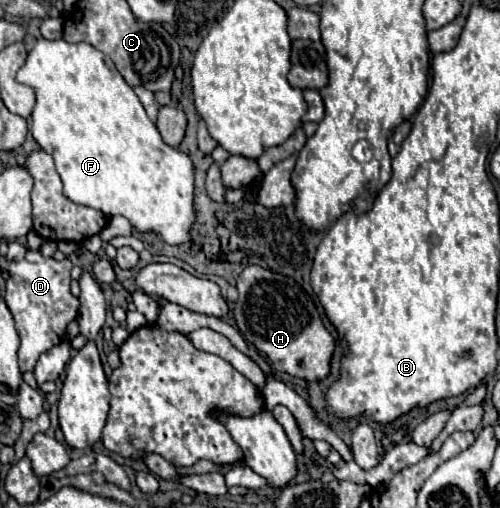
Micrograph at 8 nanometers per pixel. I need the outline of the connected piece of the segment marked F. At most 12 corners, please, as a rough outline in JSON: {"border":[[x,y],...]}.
{"border":[[88,43],[16,81],[64,195],[188,241],[194,165]]}

